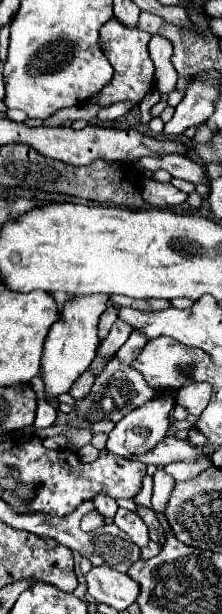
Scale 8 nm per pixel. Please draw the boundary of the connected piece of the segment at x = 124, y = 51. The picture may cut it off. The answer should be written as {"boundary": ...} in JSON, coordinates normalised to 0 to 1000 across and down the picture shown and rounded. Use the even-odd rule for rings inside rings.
{"boundary":[[[523,31],[486,34],[450,47],[450,77],[514,109],[514,125],[450,148],[441,171],[477,174],[477,171],[505,171],[505,168],[532,168],[532,164],[595,164],[595,168],[622,171],[640,164],[658,148],[694,138],[694,106],[685,106],[685,96],[667,90],[667,67],[676,67],[676,57],[658,50],[568,47]]]}

